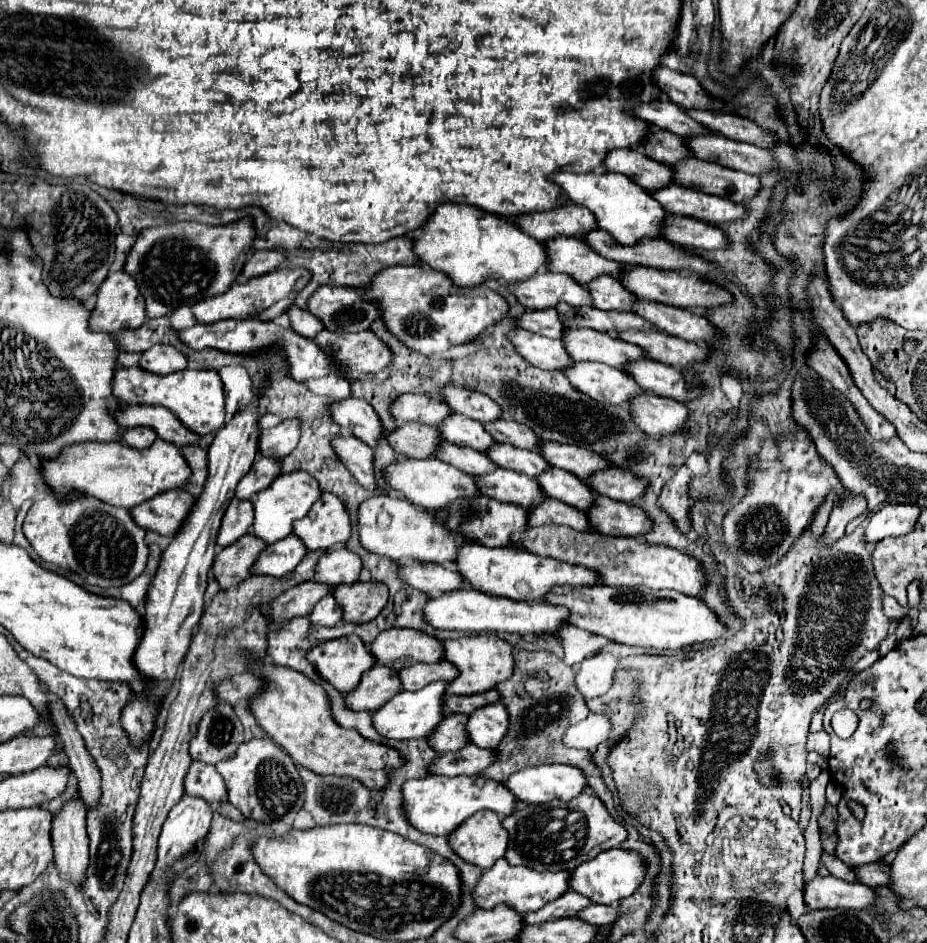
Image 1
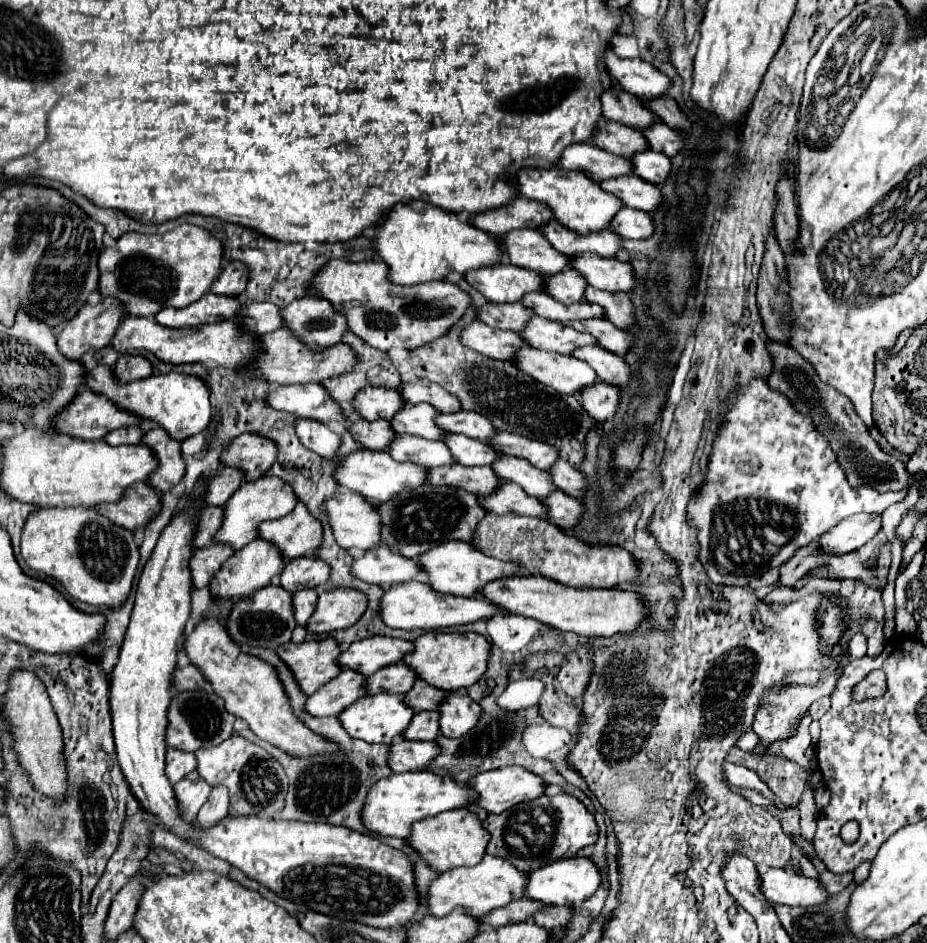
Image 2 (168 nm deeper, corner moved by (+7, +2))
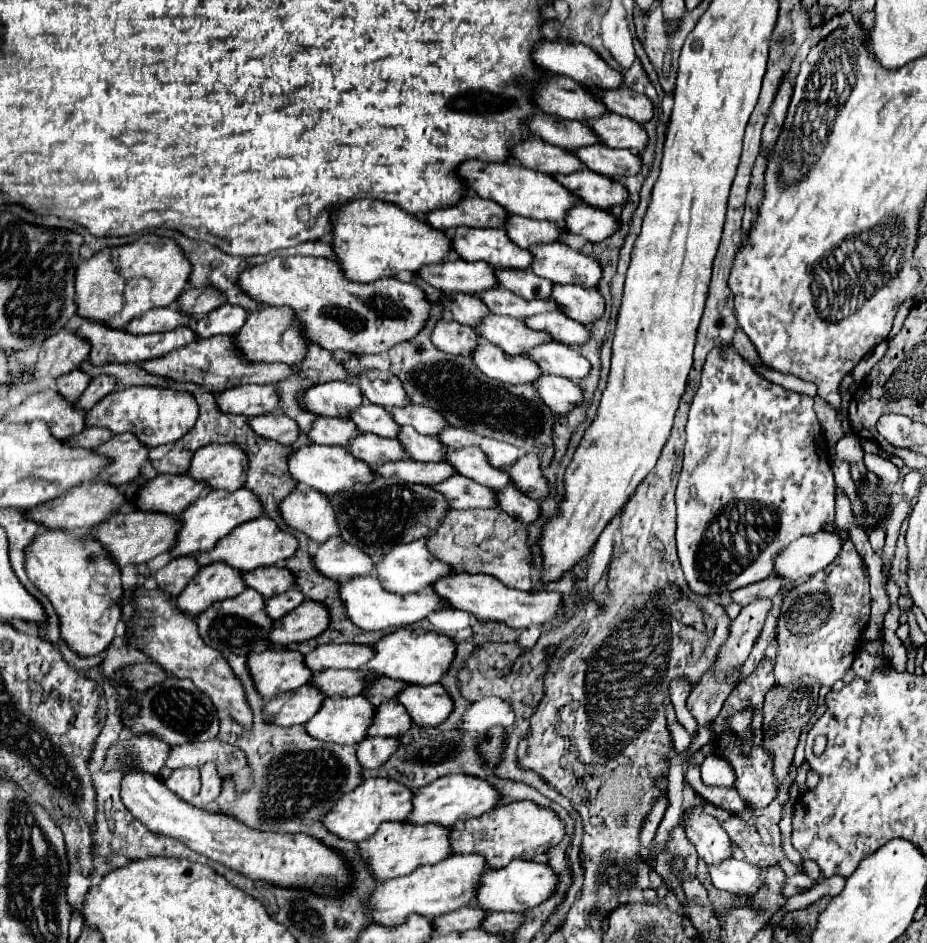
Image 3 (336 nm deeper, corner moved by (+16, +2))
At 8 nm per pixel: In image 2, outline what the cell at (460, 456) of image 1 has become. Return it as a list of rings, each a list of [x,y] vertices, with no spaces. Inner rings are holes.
[[[397,435],[385,449],[395,461],[409,461],[419,467],[439,467],[439,465],[451,465],[453,457],[449,455],[449,449],[441,441],[427,441],[417,439],[413,435]]]

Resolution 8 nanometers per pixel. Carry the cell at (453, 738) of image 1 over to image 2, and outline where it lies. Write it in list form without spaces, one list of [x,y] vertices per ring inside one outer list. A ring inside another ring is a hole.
[[[417,711],[401,735],[415,741],[433,741],[439,735],[437,711]]]

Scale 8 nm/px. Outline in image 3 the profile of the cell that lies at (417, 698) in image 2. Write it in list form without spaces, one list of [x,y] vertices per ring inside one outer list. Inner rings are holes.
[[[380,677],[362,695],[368,697],[368,701],[378,707],[380,703],[386,703],[386,701],[396,699],[396,695],[400,695],[400,691],[404,691],[404,687],[408,687],[404,681],[396,681],[396,679],[390,679],[390,677]]]

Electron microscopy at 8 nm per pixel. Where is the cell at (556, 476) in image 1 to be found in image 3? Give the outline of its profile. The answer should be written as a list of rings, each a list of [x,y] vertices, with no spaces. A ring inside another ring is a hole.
[[[478,447],[450,449],[446,455],[446,463],[450,463],[460,475],[466,475],[468,479],[488,485],[492,489],[512,485],[510,475],[498,467],[492,467],[488,463],[488,457],[484,457],[484,453]]]

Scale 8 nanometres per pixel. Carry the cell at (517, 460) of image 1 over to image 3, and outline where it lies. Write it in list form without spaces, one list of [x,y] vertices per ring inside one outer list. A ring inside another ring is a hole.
[[[402,427],[398,439],[414,461],[444,461],[444,451],[450,451],[438,437],[420,435],[414,427]]]

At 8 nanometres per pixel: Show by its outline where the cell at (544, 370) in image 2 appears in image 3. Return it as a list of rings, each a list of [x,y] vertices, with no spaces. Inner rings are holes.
[[[482,339],[482,343],[472,353],[476,367],[486,373],[490,379],[498,379],[502,383],[534,383],[542,371],[532,363],[532,359],[526,359],[526,355],[508,355],[500,351],[494,343],[488,343]]]

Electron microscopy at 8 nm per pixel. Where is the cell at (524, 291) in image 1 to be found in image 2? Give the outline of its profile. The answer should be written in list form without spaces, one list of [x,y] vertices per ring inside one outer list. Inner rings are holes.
[[[499,263],[493,267],[481,267],[465,273],[465,281],[475,287],[487,301],[511,303],[519,301],[529,291],[541,291],[543,277],[535,271],[513,267],[511,263]]]

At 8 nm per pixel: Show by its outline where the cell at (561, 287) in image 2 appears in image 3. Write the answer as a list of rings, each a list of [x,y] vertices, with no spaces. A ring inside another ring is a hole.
[[[500,269],[496,271],[496,277],[500,281],[500,287],[514,291],[524,299],[550,299],[554,287],[552,283],[548,283],[548,279],[540,279],[538,275],[532,275],[532,271]]]

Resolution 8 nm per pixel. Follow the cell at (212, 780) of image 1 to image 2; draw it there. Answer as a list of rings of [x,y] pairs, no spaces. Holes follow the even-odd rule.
[[[167,747],[165,763],[167,763],[167,765],[165,765],[165,773],[167,773],[169,781],[171,781],[171,783],[177,783],[177,781],[181,781],[189,771],[195,769],[197,759],[195,759],[193,753]]]

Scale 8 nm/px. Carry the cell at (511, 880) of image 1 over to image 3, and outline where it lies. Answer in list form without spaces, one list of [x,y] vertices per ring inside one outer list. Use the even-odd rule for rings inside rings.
[[[452,855],[442,863],[420,867],[410,875],[382,881],[370,899],[370,915],[382,925],[400,925],[408,915],[420,913],[430,919],[470,905],[476,899],[482,875],[488,871],[482,855]]]

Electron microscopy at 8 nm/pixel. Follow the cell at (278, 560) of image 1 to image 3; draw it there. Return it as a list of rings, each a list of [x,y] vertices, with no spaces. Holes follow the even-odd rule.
[[[210,563],[186,585],[176,599],[176,605],[186,613],[196,615],[212,607],[212,603],[242,593],[244,589],[244,571],[232,571],[228,563]]]

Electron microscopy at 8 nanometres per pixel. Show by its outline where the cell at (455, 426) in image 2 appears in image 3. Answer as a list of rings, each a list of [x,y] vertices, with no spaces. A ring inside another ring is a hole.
[[[420,405],[394,407],[392,415],[396,423],[412,425],[418,433],[424,433],[424,435],[440,435],[440,431],[448,427],[448,421],[444,421],[444,415],[440,415],[440,411],[432,411],[430,407],[420,407]]]

